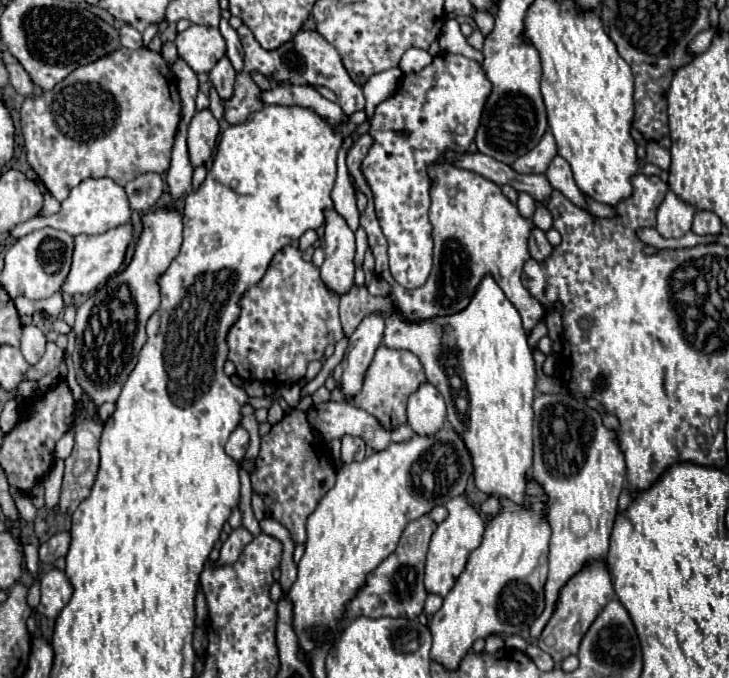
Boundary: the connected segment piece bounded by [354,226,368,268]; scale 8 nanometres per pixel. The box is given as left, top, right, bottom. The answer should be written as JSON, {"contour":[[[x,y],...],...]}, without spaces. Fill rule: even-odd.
{"contour":[[[360,226],[360,228],[358,228],[358,232],[356,232],[356,260],[354,260],[358,268],[362,266],[362,260],[364,260],[364,252],[366,252],[366,248],[368,248],[366,232],[364,232],[364,228]]]}

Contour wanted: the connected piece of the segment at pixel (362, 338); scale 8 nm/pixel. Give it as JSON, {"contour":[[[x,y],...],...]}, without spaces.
{"contour":[[[372,314],[362,320],[356,332],[348,338],[348,348],[342,362],[334,368],[334,380],[342,388],[348,400],[354,400],[360,394],[364,384],[364,374],[372,362],[376,348],[382,342],[384,320],[378,314]]]}

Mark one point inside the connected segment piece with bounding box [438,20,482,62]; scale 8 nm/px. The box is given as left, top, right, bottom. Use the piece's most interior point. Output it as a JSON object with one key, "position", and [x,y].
{"position":[451,40]}

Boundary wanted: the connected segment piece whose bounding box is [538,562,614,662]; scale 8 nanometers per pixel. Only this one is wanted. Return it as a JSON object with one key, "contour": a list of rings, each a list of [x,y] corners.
{"contour":[[[604,562],[588,564],[582,572],[578,572],[574,578],[570,578],[570,582],[562,588],[560,598],[556,602],[556,610],[538,638],[538,646],[546,654],[550,654],[554,658],[554,662],[562,662],[568,656],[578,654],[582,636],[588,632],[588,628],[594,622],[594,618],[598,616],[598,612],[612,598],[614,598],[614,588],[612,588],[612,580],[610,580],[606,564]]]}

